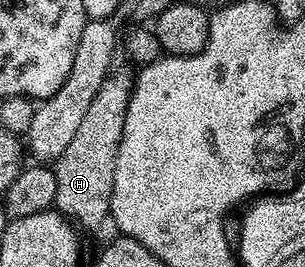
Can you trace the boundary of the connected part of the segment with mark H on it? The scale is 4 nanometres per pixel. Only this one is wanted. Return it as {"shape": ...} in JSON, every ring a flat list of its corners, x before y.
{"shape":[[112,69,97,90,92,104,86,109,73,140,65,152,53,162,57,176,57,196,54,209,76,227,95,230,99,222,107,222,111,212,111,197,115,183,115,165,121,136,125,128,125,116,129,108,131,90,135,78,127,70]]}

